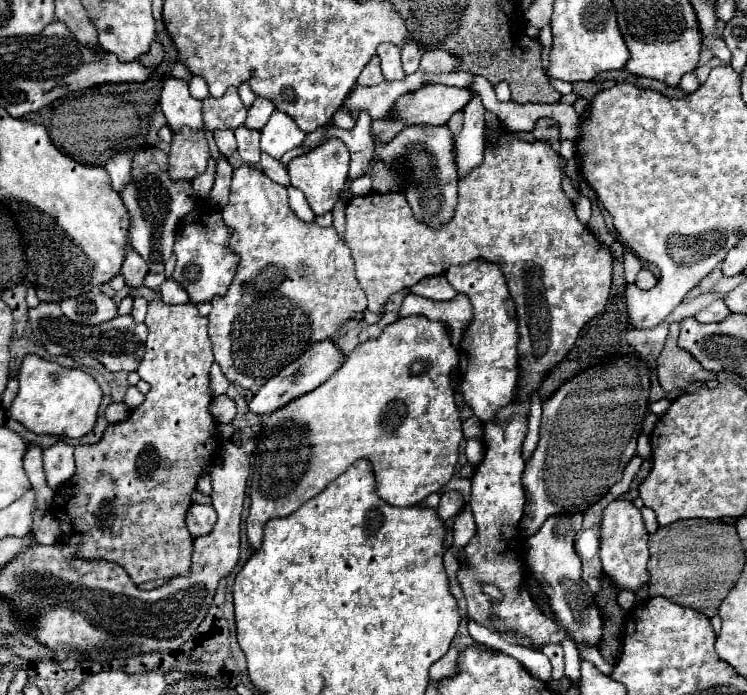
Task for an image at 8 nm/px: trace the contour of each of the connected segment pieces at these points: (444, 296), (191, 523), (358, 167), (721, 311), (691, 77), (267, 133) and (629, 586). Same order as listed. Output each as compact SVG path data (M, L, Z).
M443 274L421 280L419 284L411 286L409 290L417 296L425 296L425 298L431 298L437 302L449 301L457 295L457 292L451 288L451 284L447 284L447 278Z
M193 504L187 512L187 528L191 532L191 536L205 536L207 532L211 532L211 528L215 526L217 514L213 510L213 506L199 506Z
M360 112L357 124L349 130L333 126L331 132L327 132L325 138L339 138L345 142L345 146L351 152L351 172L349 178L359 178L369 170L369 164L373 160L373 134L371 134L371 118L367 112Z
M715 300L711 306L707 306L705 310L701 310L695 318L699 322L721 322L731 314L731 310L727 308L727 304L723 300Z
M691 72L691 74L685 74L683 78L681 78L681 82L679 82L679 90L683 90L683 92L687 92L687 94L691 94L691 92L695 92L699 88L699 80L697 80L697 76Z
M275 110L269 122L261 128L261 150L273 158L281 158L287 150L301 146L305 132L297 128L291 116Z
M615 500L605 508L603 522L601 522L601 550L599 550L599 556L601 556L601 562L603 562L603 572L611 578L611 582L619 590L635 592L641 586L647 586L647 582L649 582L647 538L649 538L649 532L645 528L643 516L633 502Z

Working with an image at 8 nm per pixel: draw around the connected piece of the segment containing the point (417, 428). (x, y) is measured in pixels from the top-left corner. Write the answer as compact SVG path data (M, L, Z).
M405 316L395 320L393 324L389 324L383 334L379 338L361 342L343 362L343 366L327 380L323 382L319 388L291 400L291 404L285 404L283 408L279 408L277 412L271 412L267 422L263 422L263 432L257 438L257 448L255 448L255 458L253 458L253 480L251 480L251 510L249 510L249 518L247 518L247 538L251 542L251 548L259 548L261 540L263 540L263 526L273 520L273 518L283 518L289 516L291 512L295 512L299 506L303 506L307 500L311 500L313 496L321 494L337 476L341 476L355 460L359 458L367 458L373 462L375 472L377 472L377 494L393 504L393 506L415 506L421 504L429 494L439 492L453 476L455 472L455 464L457 464L457 450L459 450L459 442L463 440L463 430L461 430L461 412L455 404L455 394L453 394L453 386L451 386L451 370L453 366L457 366L459 362L459 352L453 348L451 344L451 336L447 332L447 326L443 322L433 322L425 316Z

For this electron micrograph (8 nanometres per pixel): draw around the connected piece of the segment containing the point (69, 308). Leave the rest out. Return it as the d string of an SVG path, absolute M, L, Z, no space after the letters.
M93 288L87 294L77 298L67 298L61 302L63 314L81 326L97 326L117 316L117 306L113 298L105 296L99 288Z

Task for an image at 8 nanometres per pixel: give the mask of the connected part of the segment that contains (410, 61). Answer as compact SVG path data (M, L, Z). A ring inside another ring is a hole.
M405 42L403 48L401 48L401 62L405 74L413 74L419 66L419 60L421 60L421 52L419 52L419 46L415 42Z

